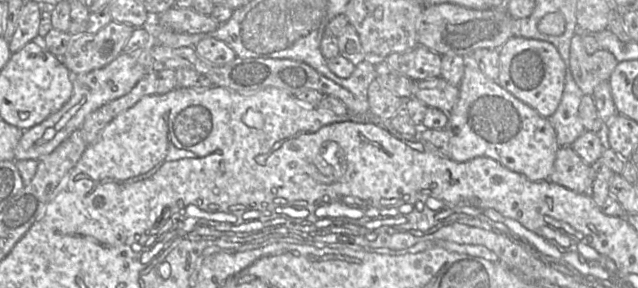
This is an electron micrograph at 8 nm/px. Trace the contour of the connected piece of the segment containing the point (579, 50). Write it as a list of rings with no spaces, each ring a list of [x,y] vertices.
[[[578,31],[571,39],[569,67],[581,91],[592,96],[600,83],[609,80],[619,61],[603,49],[589,54],[582,43],[582,36],[583,32]]]

